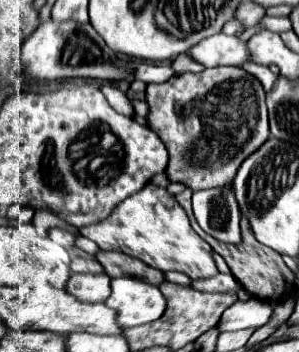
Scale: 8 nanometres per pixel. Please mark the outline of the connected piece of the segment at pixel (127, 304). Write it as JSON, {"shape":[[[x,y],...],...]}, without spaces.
{"shape":[[[135,277],[111,279],[111,295],[105,301],[107,307],[119,313],[117,323],[123,329],[159,319],[165,311],[165,303],[167,301],[159,287]]]}

